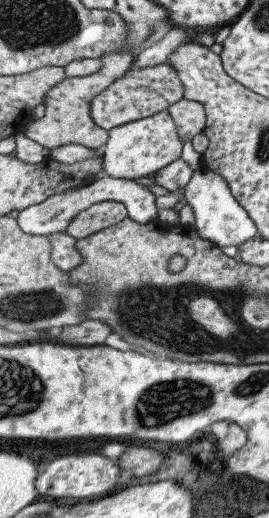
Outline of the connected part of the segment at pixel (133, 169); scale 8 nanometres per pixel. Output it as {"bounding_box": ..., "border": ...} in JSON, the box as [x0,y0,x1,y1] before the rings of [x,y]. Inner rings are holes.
{"bounding_box":[101,109,182,179],"border":[[[163,109],[147,118],[127,122],[110,128],[108,138],[101,147],[101,168],[104,176],[133,179],[157,172],[169,162],[180,159],[182,143],[168,110]]]}

